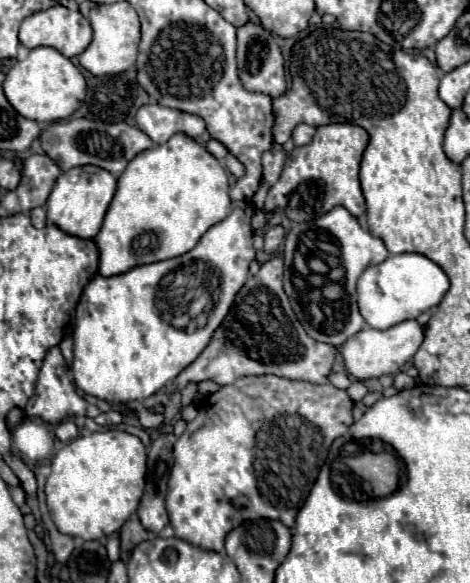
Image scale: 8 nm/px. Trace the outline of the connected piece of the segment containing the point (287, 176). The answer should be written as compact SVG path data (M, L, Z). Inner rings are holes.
M332 123L316 129L314 141L306 147L294 147L284 163L280 179L270 187L264 209L282 209L290 221L306 221L324 215L336 205L344 205L354 217L366 211L366 201L360 189L360 161L370 141L366 129L350 123Z

